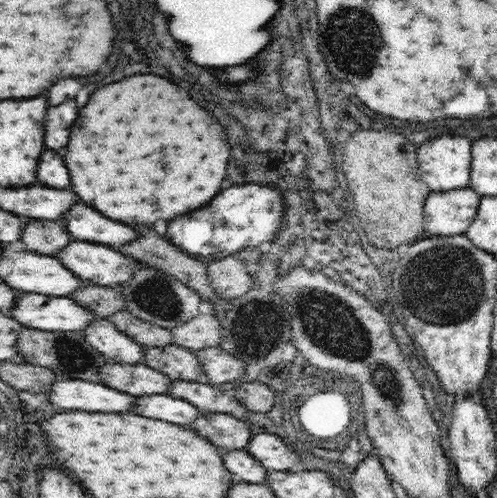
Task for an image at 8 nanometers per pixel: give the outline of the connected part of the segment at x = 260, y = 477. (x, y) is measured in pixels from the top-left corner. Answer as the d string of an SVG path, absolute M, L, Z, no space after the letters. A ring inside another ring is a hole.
M247 449L226 452L224 466L232 472L234 482L264 482L268 472Z

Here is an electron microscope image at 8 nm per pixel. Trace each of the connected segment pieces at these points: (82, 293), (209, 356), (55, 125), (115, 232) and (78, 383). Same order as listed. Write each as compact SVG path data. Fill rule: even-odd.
M88 282L90 286L82 286L72 294L74 302L92 311L96 318L106 319L112 314L124 310L124 299L117 286L102 286Z
M219 347L196 351L198 363L208 377L209 384L214 386L225 382L239 382L246 368L242 360L230 355Z
M66 100L60 106L54 106L46 114L46 146L64 148L68 144L70 126L78 116L78 106L74 100Z
M76 202L68 214L66 214L66 226L70 228L70 234L78 240L108 244L108 246L122 246L138 238L138 232L130 224L114 222L98 210L86 206L84 202Z
M58 378L52 382L52 390L48 392L50 402L54 404L54 408L58 410L88 410L88 412L130 412L134 414L134 404L136 398L118 390L112 390L104 384L94 384L94 382L86 382L86 380L62 380Z

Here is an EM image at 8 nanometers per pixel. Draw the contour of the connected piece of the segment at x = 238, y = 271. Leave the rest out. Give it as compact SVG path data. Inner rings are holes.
M235 255L210 262L206 266L210 285L215 296L220 299L233 299L246 294L254 286L253 274L244 271L242 261Z

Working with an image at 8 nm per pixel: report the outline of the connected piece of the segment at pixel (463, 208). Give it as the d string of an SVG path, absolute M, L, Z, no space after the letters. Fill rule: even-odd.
M470 186L446 192L431 191L423 208L425 234L465 234L476 216L480 199L481 196Z

